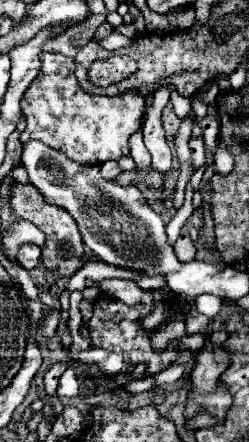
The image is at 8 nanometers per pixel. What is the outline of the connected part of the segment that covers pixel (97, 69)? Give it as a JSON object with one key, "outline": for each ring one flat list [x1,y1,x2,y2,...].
{"outline":[[110,56,106,60,92,62,88,78,94,86,108,86,120,82,136,72,136,62,128,56]]}

